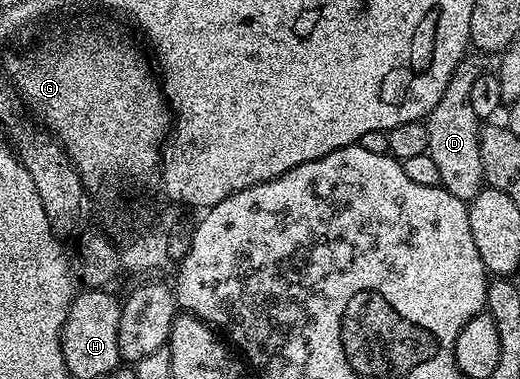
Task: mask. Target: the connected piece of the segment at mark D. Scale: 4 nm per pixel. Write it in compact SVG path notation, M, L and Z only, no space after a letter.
M472 57L462 59L461 64L451 73L451 81L447 81L447 89L443 89L443 97L439 97L439 105L431 109L431 113L424 120L429 138L427 154L431 161L439 168L441 186L446 187L455 197L471 200L486 186L483 157L481 156L481 128L482 120L477 118L475 109L471 109L471 89L475 81L483 73Z

